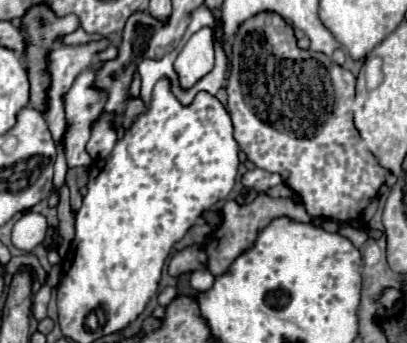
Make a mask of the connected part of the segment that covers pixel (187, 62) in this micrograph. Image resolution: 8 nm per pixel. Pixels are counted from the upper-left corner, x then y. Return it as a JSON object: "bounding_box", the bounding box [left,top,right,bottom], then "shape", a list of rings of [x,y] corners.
{"bounding_box":[174,29,214,89],"shape":[[[202,29],[194,33],[186,47],[180,51],[174,67],[184,89],[192,87],[198,79],[202,79],[202,75],[206,75],[210,67],[214,67],[214,47],[210,31]]]}

